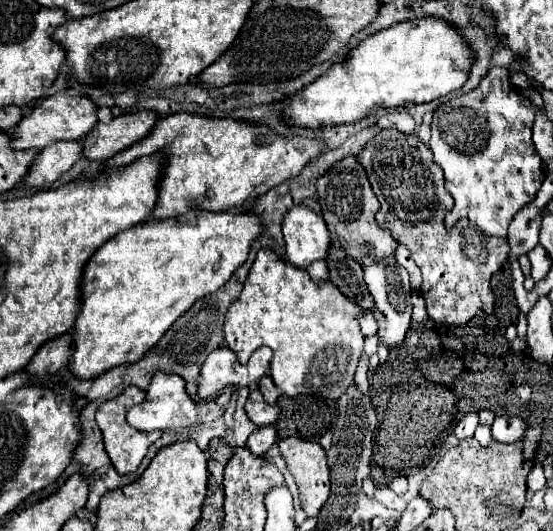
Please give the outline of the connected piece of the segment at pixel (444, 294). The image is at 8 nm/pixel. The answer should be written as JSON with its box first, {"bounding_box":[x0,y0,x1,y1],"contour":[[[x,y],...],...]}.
{"bounding_box":[360,129,508,325],"contour":[[[382,129],[364,149],[360,157],[362,167],[368,173],[368,181],[380,201],[380,211],[376,213],[376,223],[380,227],[386,227],[392,231],[392,237],[406,245],[412,253],[412,259],[422,271],[422,287],[420,293],[426,301],[428,315],[436,323],[446,325],[464,325],[478,313],[484,311],[491,314],[494,308],[495,298],[492,297],[490,277],[497,272],[508,260],[508,243],[506,239],[490,237],[482,233],[476,225],[470,221],[458,221],[454,229],[444,227],[444,215],[452,207],[452,197],[444,187],[444,173],[438,165],[432,161],[432,153],[428,145],[424,145],[416,135],[404,135],[396,129]]]}

